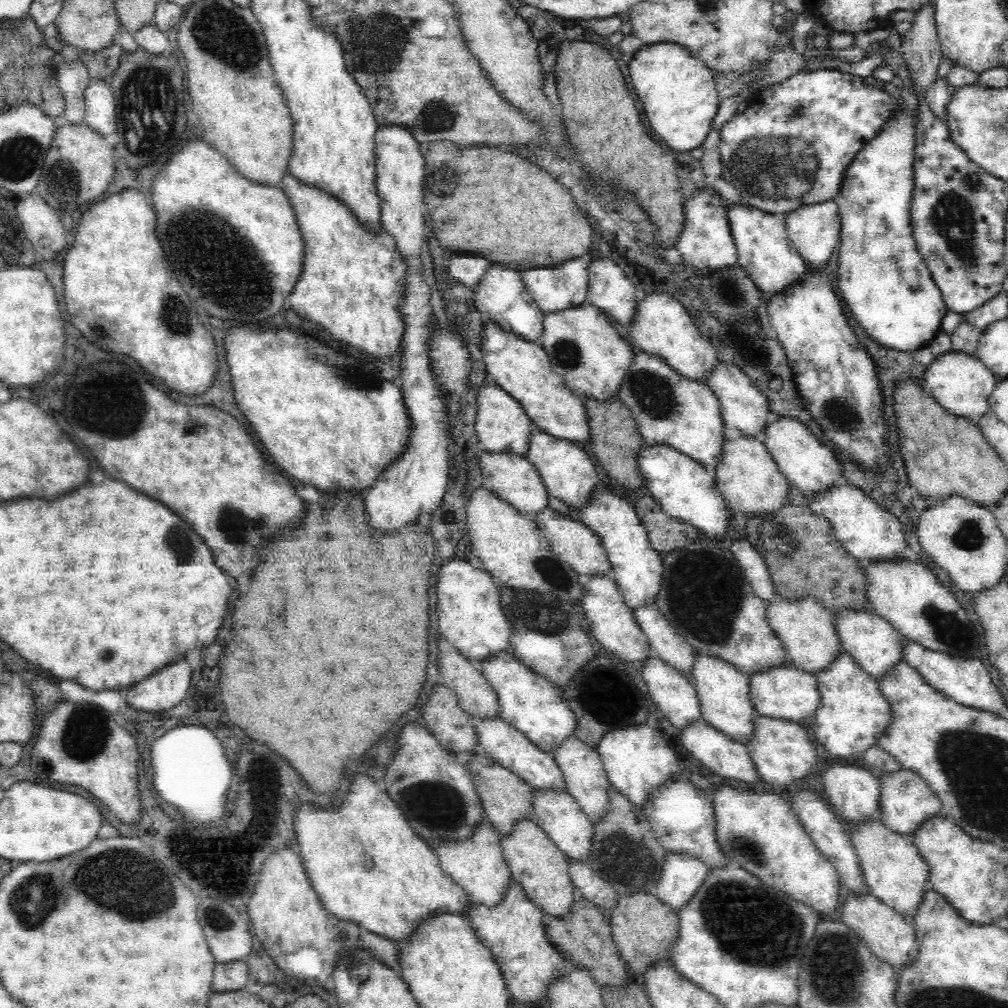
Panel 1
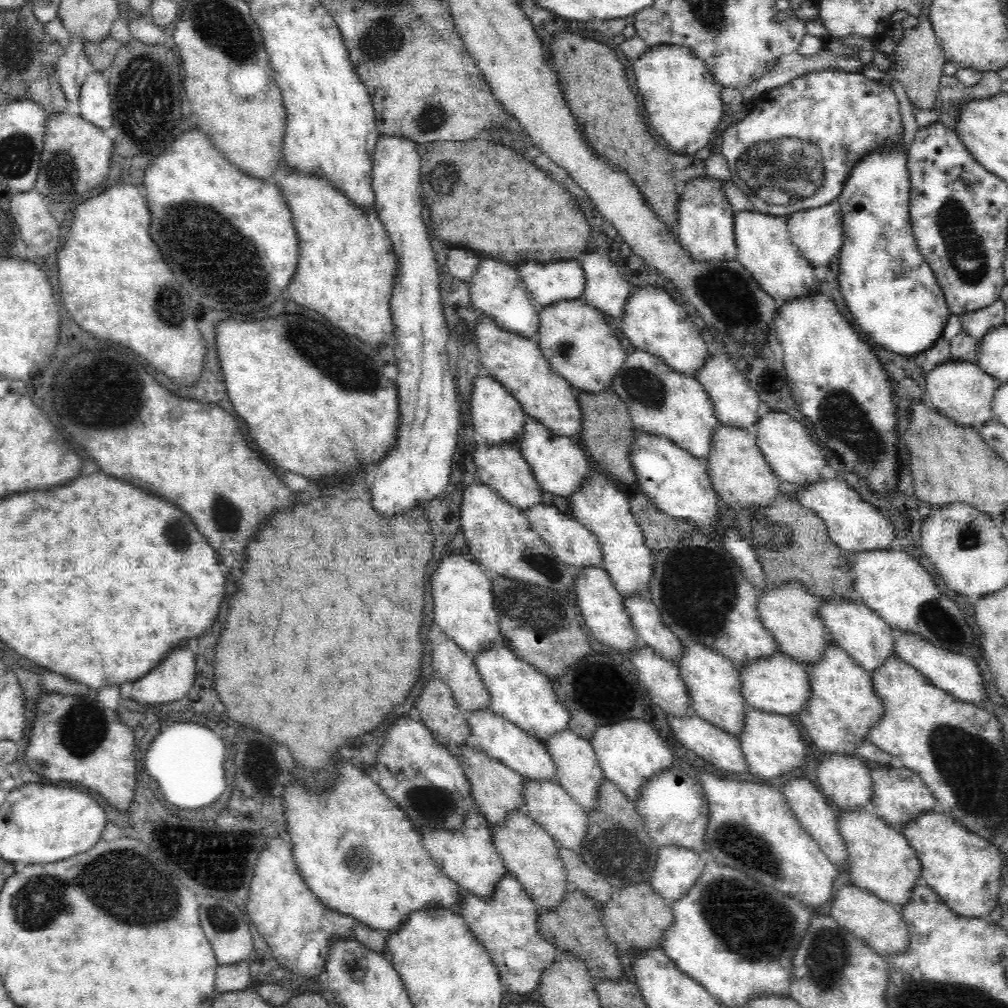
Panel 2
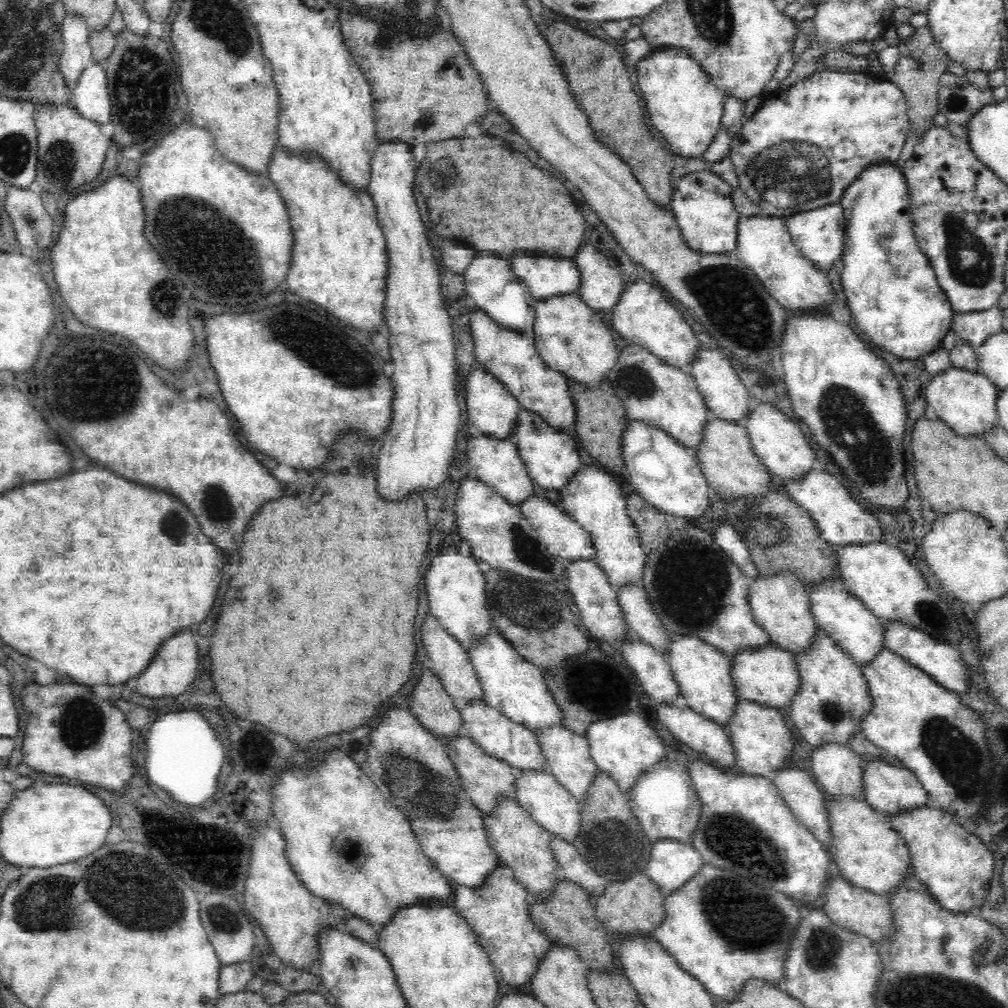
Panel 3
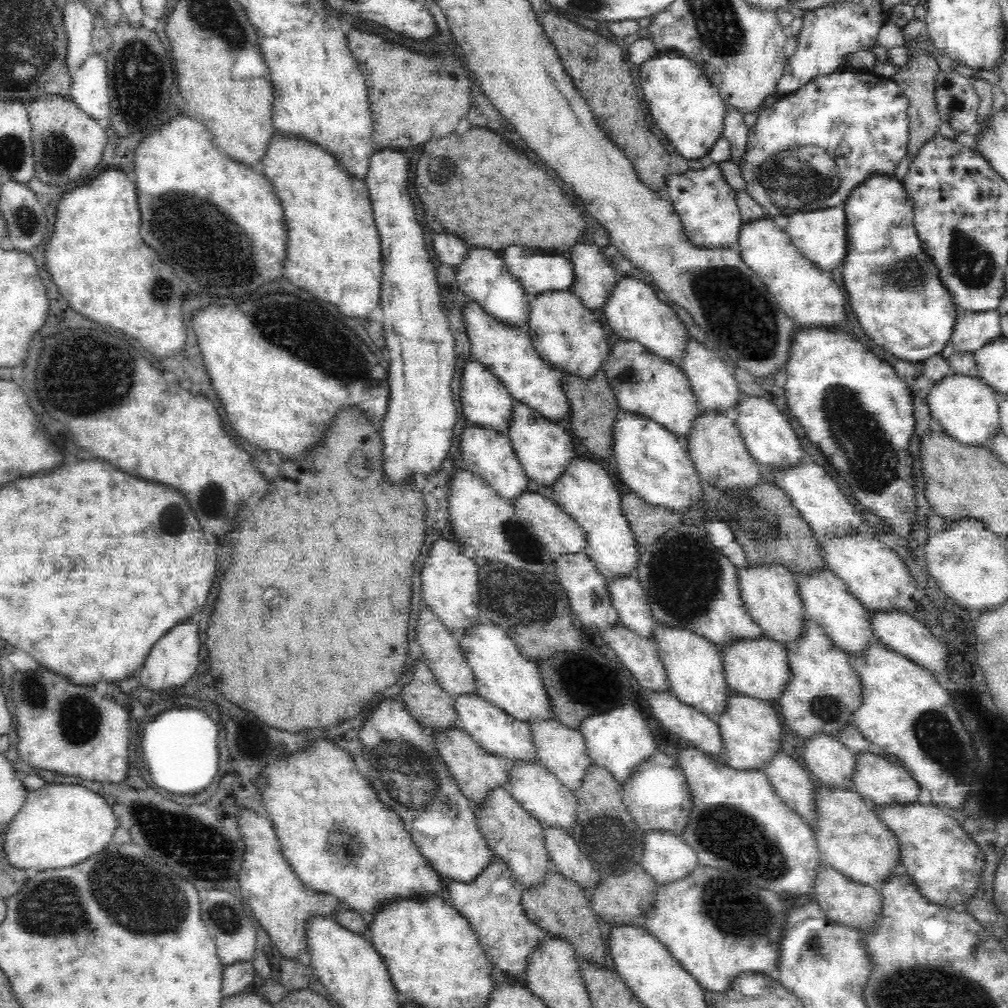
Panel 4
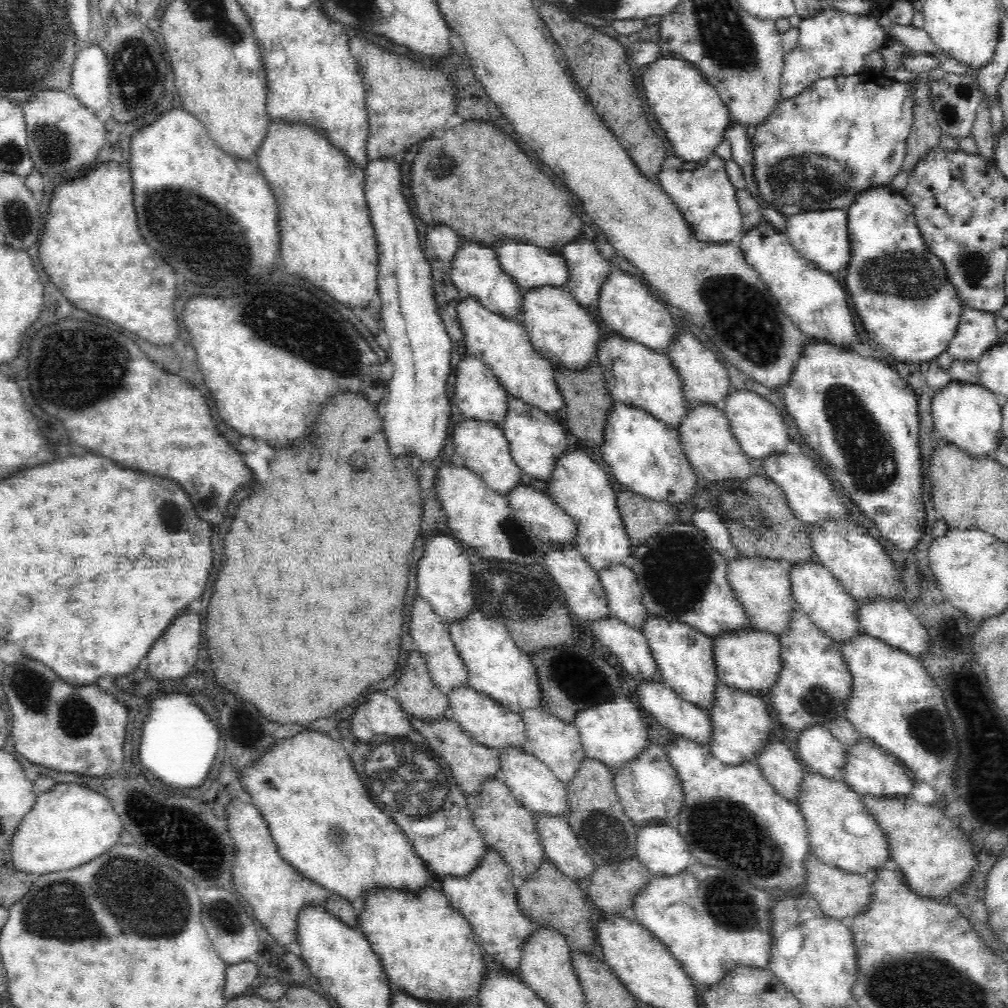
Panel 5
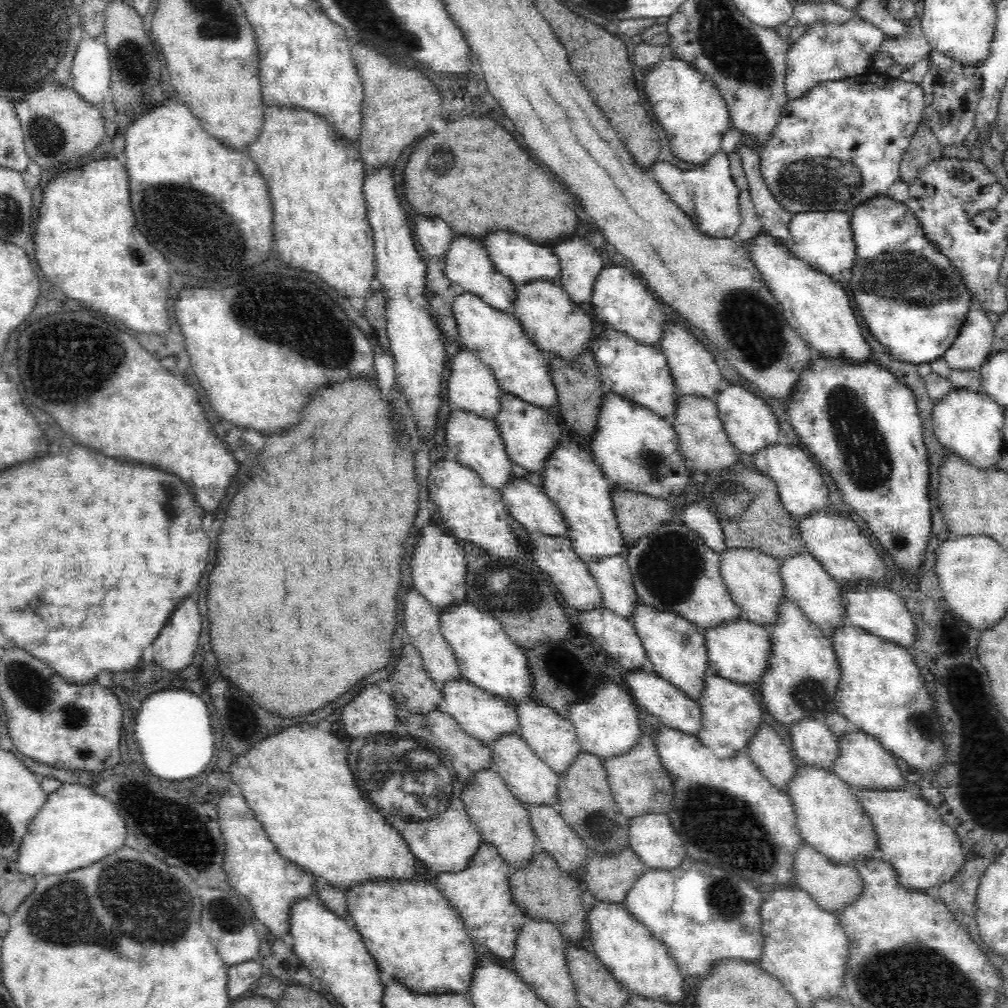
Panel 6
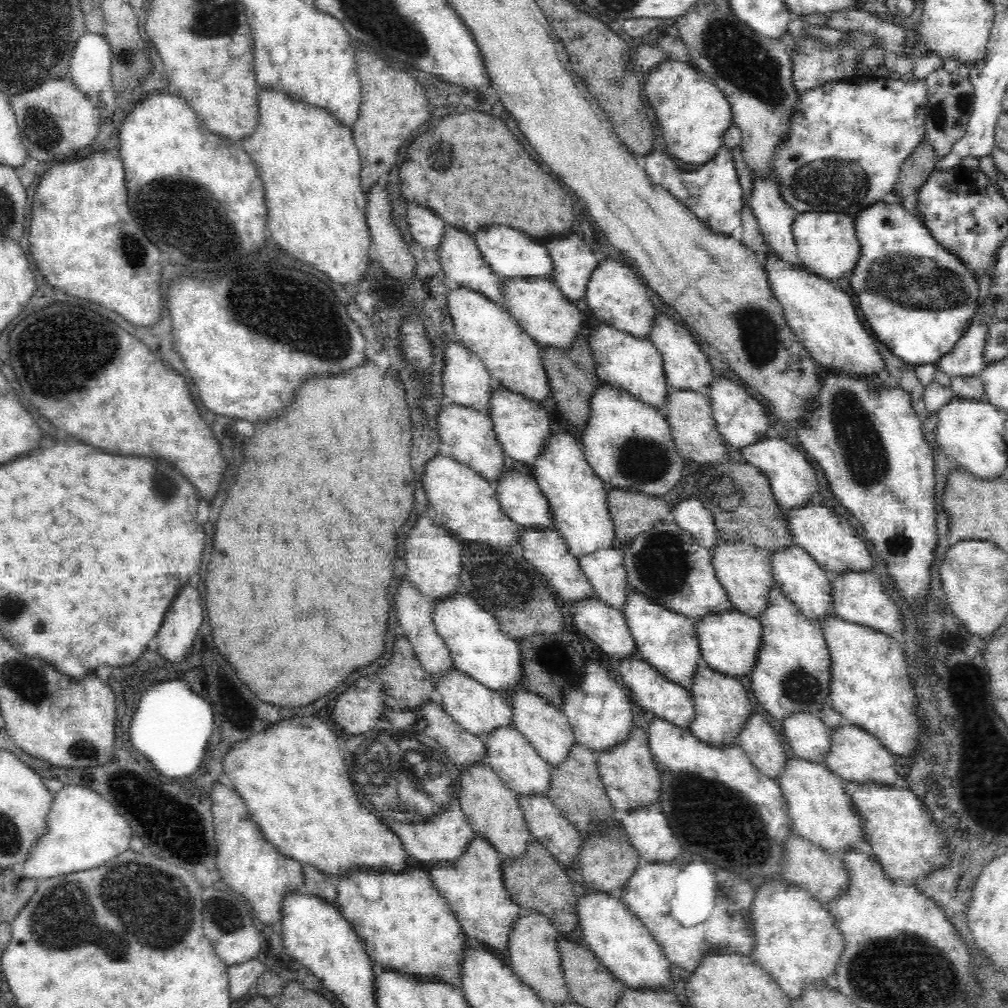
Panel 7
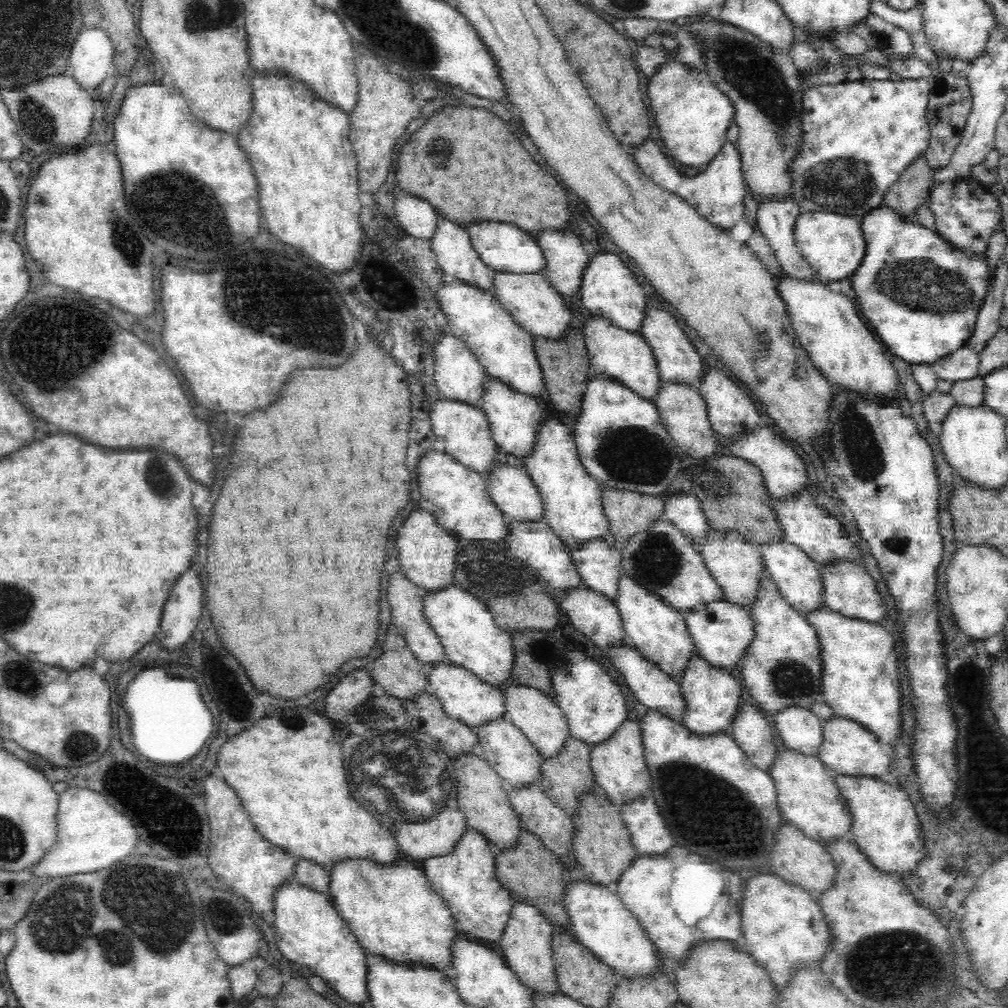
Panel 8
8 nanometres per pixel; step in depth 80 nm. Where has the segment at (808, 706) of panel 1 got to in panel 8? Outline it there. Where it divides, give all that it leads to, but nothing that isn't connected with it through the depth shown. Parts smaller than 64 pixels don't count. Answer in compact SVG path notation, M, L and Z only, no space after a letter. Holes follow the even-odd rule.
M718 599L694 605L682 615L698 654L715 667L728 672L734 670L743 650L753 637L749 609L742 607L741 604L732 603L728 599Z

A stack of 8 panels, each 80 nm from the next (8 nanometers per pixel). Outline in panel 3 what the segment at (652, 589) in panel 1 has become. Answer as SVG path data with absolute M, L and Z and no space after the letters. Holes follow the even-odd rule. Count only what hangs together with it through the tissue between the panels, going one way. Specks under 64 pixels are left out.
M590 464L580 465L573 475L566 481L565 485L559 488L560 509L570 515L581 527L591 536L591 547L594 549L593 558L602 572L608 577L612 588L617 590L620 585L634 583L642 584L643 564L645 561L644 551L642 550L636 527L632 519L626 512L626 497L622 495L620 485L616 480L602 471L600 466Z

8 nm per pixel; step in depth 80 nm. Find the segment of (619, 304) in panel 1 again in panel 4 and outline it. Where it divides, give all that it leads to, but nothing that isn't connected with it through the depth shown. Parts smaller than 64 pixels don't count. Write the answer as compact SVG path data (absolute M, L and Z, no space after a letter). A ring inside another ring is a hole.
M574 244L565 257L572 264L574 275L568 289L580 299L584 308L600 309L618 274L614 274L600 254L600 248L594 244Z

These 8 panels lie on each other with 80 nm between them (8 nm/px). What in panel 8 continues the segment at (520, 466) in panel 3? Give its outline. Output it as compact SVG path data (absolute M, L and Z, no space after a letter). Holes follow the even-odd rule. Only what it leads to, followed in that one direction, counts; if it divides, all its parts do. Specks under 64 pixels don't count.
M440 398L430 406L429 423L431 432L438 441L442 442L447 456L482 475L490 472L490 468L496 462L495 456L498 450L480 406Z

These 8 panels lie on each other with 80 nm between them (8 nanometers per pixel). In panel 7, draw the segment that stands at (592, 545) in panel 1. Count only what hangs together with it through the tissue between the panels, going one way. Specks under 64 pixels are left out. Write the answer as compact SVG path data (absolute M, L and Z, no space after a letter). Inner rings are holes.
M506 469L492 482L496 501L502 512L519 526L546 525L551 528L550 506L537 482L518 472Z

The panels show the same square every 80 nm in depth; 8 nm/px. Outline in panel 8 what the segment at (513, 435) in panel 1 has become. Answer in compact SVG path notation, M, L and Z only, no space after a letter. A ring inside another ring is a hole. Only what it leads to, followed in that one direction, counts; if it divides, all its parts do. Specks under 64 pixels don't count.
M452 334L438 336L433 342L431 353L433 356L433 379L440 396L444 399L480 406L482 383L486 374L474 353L464 342Z

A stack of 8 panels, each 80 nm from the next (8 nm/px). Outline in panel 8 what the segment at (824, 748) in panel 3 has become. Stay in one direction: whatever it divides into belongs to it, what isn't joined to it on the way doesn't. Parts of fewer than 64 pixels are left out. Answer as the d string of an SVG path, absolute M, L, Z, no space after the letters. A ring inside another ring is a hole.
M786 705L773 715L774 728L778 730L786 747L817 756L821 741L821 720L807 708L798 705Z

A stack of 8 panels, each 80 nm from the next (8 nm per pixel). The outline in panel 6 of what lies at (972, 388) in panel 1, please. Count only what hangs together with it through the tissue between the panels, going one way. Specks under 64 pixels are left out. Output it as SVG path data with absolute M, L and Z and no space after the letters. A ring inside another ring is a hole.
M953 389L948 396L944 396L938 402L938 404L933 406L933 428L936 439L938 443L946 449L948 455L956 456L959 460L964 461L965 464L968 464L970 467L974 467L980 471L989 472L990 470L996 469L1000 462L1002 461L1002 453L1004 453L1004 448L1006 447L1005 441L1003 438L1002 428L1004 427L1004 408L999 404L996 404L991 398L988 398L983 392L970 392L969 390L956 390Z

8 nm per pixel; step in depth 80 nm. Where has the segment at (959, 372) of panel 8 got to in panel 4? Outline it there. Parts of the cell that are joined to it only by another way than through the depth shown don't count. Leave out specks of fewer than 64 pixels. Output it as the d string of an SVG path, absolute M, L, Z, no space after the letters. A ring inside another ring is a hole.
M958 310L951 336L954 353L973 354L1001 336L1001 315L997 310L972 312Z

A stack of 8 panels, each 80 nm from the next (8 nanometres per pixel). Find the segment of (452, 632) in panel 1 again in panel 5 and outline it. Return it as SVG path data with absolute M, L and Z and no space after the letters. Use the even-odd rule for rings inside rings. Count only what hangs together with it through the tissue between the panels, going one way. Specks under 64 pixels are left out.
M450 534L430 535L424 543L422 558L416 564L418 595L430 603L442 621L449 623L474 608L470 590L471 572L469 557L463 553L462 544L458 540Z

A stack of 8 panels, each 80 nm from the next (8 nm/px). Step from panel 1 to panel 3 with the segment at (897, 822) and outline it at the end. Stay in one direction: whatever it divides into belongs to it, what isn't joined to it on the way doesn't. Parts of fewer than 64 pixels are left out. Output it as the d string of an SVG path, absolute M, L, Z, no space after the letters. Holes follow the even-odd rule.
M862 758L862 792L865 801L876 811L888 816L890 813L907 811L914 807L931 804L922 783L906 767L892 765L882 758Z

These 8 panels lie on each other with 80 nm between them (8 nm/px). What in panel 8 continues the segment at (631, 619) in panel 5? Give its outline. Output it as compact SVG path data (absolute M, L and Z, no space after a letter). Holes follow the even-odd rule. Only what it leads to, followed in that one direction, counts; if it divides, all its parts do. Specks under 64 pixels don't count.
M596 537L583 541L577 547L570 547L567 549L567 552L584 586L614 600L617 589L617 578L623 573L620 551L608 545L604 541L604 538Z

